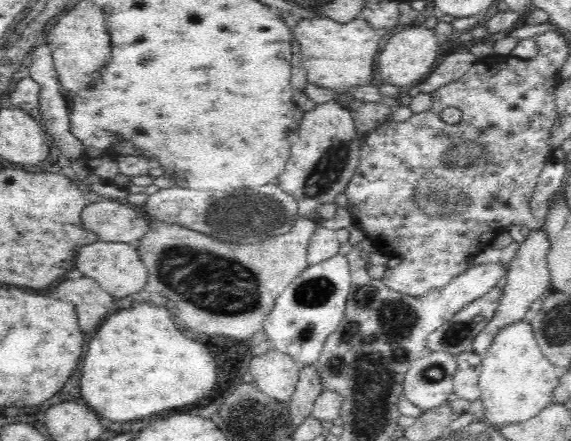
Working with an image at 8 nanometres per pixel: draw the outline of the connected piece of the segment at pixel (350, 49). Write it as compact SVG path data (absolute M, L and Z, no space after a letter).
M324 16L302 18L292 32L302 50L301 63L307 71L307 81L338 93L334 100L351 113L361 108L365 102L354 98L348 90L373 83L382 32L375 30L363 17L342 24Z

